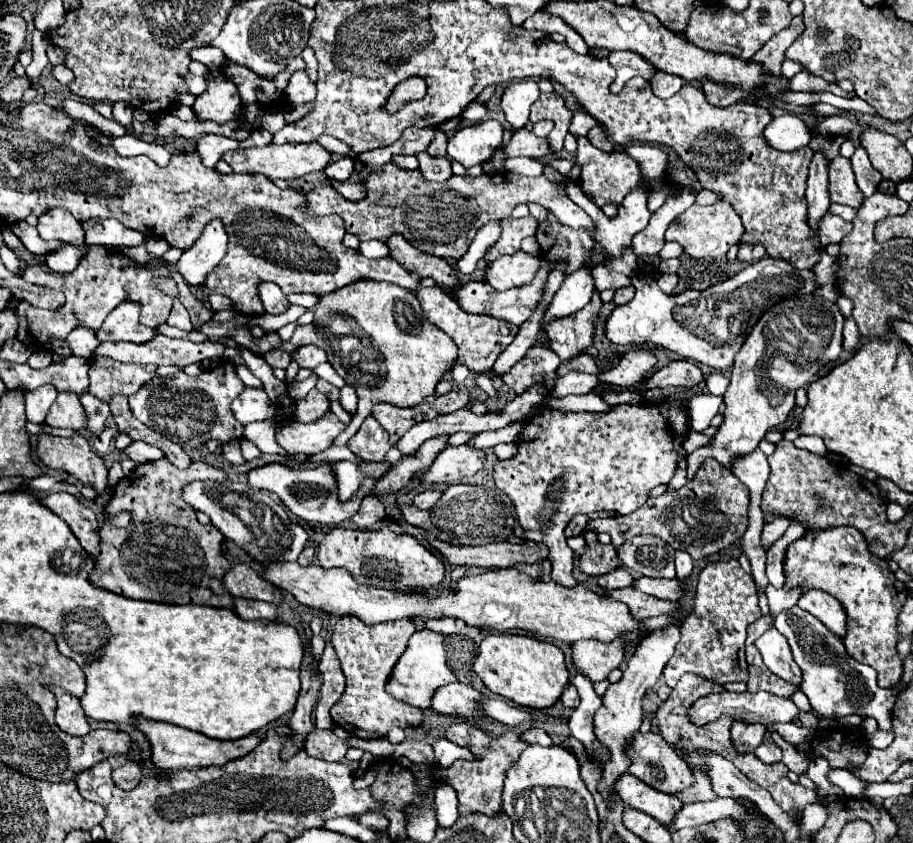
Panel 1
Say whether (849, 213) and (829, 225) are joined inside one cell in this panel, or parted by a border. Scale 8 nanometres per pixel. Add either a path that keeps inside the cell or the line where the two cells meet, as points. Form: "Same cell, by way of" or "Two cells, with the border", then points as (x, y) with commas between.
Two cells, with the border (829, 210), (833, 215), (839, 216), (841, 219), (844, 219), (845, 221), (853, 222)

